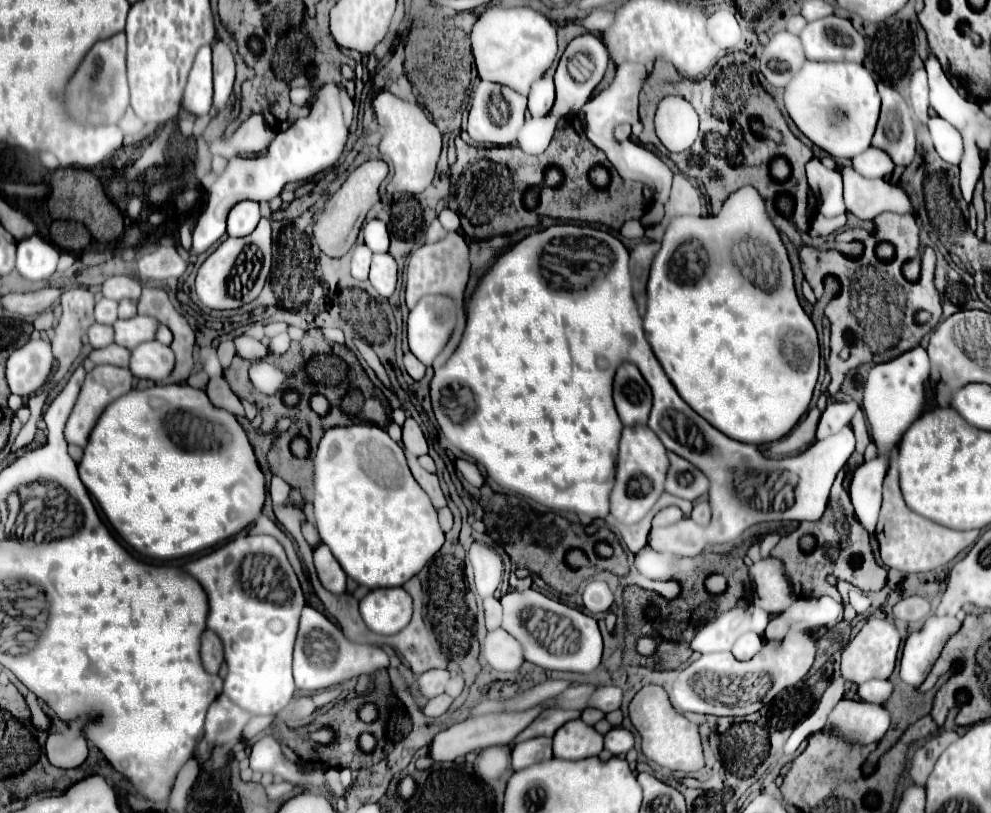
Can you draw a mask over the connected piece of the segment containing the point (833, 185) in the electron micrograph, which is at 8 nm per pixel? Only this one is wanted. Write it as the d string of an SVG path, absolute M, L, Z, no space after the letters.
M818 159L806 165L808 185L816 197L820 197L820 213L826 217L836 217L846 211L842 199L842 177L838 171L826 169Z

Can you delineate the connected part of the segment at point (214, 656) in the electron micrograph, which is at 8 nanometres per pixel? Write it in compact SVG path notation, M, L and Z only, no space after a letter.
M204 631L204 637L202 637L202 663L204 663L204 669L208 673L218 673L222 661L224 661L224 649L222 649L222 641L220 637L214 633L214 631Z

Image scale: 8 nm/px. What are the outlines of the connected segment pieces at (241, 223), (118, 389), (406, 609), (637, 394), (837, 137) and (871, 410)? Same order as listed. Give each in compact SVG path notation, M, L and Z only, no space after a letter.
M240 201L228 215L228 235L244 237L250 235L260 221L260 207L256 201Z
M98 365L94 367L88 375L86 375L86 381L82 385L82 391L78 395L78 401L74 405L74 411L66 423L66 441L68 443L74 443L74 445L80 445L80 447L86 447L88 443L88 437L90 437L90 431L94 429L98 417L102 415L102 411L106 409L106 405L110 405L114 399L126 395L130 389L132 389L132 373L130 369L122 369L122 367L114 367L114 365Z
M402 587L374 589L360 601L360 613L374 633L394 635L412 619L412 597Z
M622 363L618 367L614 403L624 425L646 425L652 409L652 391L636 365Z
M806 61L786 85L784 105L798 129L834 159L851 159L852 163L854 157L870 149L880 113L880 95L864 65L846 61Z
M922 347L910 349L908 353L896 357L894 361L874 365L866 385L864 385L864 413L874 427L874 441L880 449L880 455L876 459L884 459L884 455L890 453L892 447L898 445L906 429L920 417L924 409L924 383L930 373L928 355Z

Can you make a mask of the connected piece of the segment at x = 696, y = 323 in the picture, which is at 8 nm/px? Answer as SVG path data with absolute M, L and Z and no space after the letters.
M742 187L734 195L740 197L742 217L754 221L758 237L774 241L772 251L778 253L782 265L780 287L774 293L762 291L762 297L746 297L742 305L738 301L722 301L714 293L714 285L710 285L714 281L714 269L718 269L714 245L700 233L694 233L698 231L698 217L676 217L668 225L650 269L644 329L662 369L680 397L700 417L724 435L730 435L730 439L762 445L782 439L808 411L818 379L820 349L812 333L814 349L810 349L810 369L790 369L782 361L782 349L778 349L778 341L782 341L778 297L798 301L788 253L758 191L754 187Z

